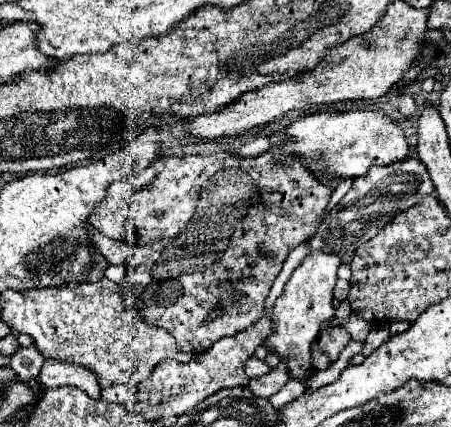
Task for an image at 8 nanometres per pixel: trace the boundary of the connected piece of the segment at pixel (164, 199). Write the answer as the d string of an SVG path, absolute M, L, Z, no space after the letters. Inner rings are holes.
M230 152L230 156L166 156L162 172L158 172L148 186L128 198L132 224L136 228L136 242L132 246L132 256L126 260L128 276L122 284L122 292L126 296L144 294L146 322L168 330L174 340L182 336L182 340L186 340L180 346L182 352L198 354L208 350L204 346L204 334L196 332L196 328L202 326L210 312L218 306L224 288L234 286L244 292L244 310L250 310L250 318L244 318L244 326L256 322L258 316L264 314L260 310L262 302L266 300L274 278L282 270L282 262L292 248L316 234L330 196L332 184L314 178L314 174L310 174L298 158L286 158L286 162L278 162L278 166L274 166L274 162L270 162L270 154L266 152L260 156L238 156L236 152ZM244 160L254 160L254 164L246 166ZM240 172L250 172L250 186L244 182L248 176L242 176ZM262 248L278 256L268 262Z

